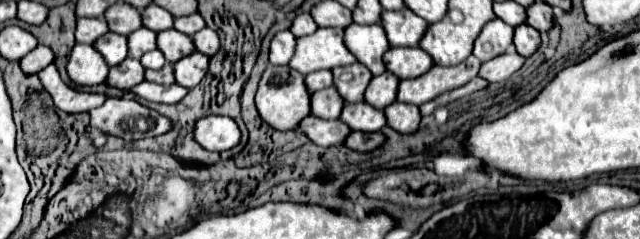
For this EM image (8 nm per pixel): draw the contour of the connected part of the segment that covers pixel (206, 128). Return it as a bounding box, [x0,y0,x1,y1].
[194,115,240,151]

